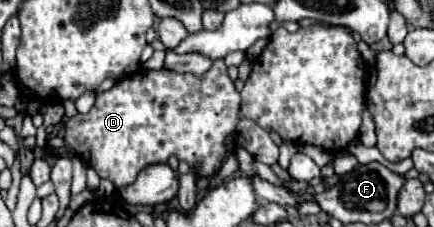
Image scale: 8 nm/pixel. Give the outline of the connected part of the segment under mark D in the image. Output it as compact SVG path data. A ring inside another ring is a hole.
M215 59L211 69L201 77L169 69L141 69L115 83L113 89L97 95L89 113L67 119L63 139L69 153L77 155L115 187L133 183L141 169L167 163L171 155L195 169L197 179L213 177L229 149L225 139L235 135L239 105L241 95L221 59Z

